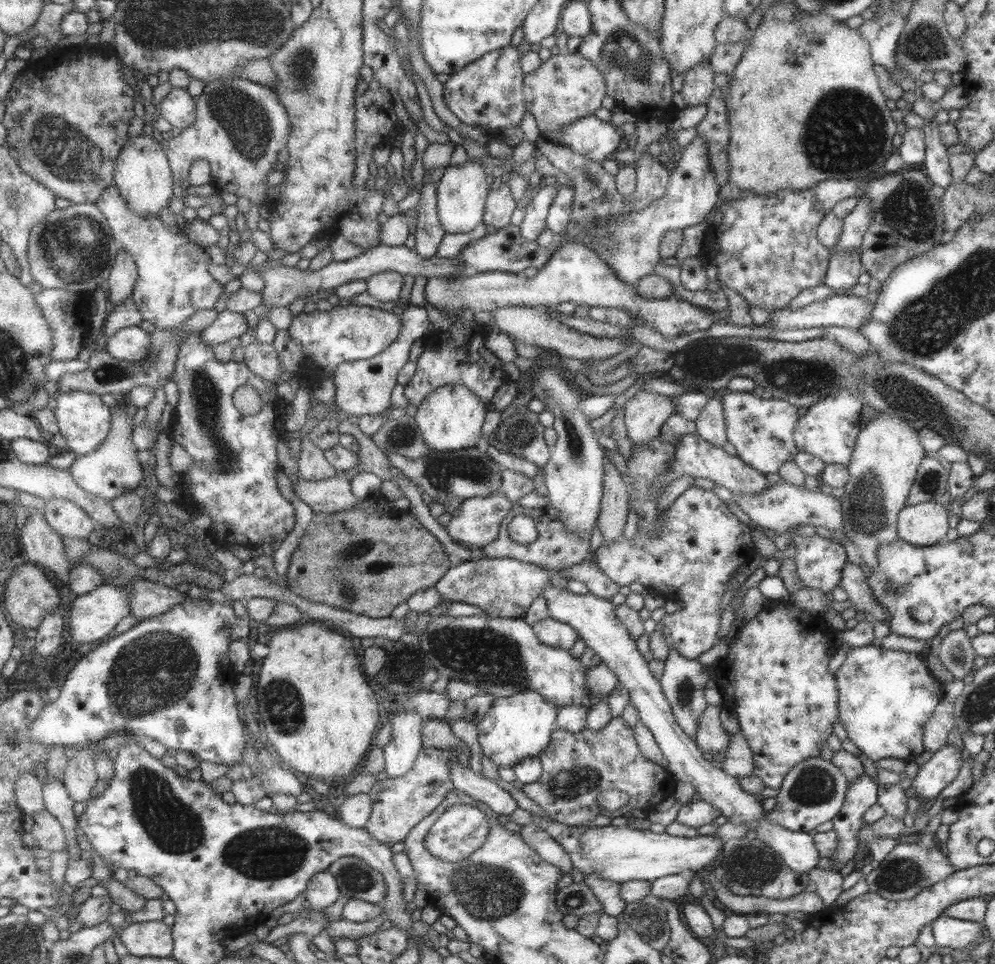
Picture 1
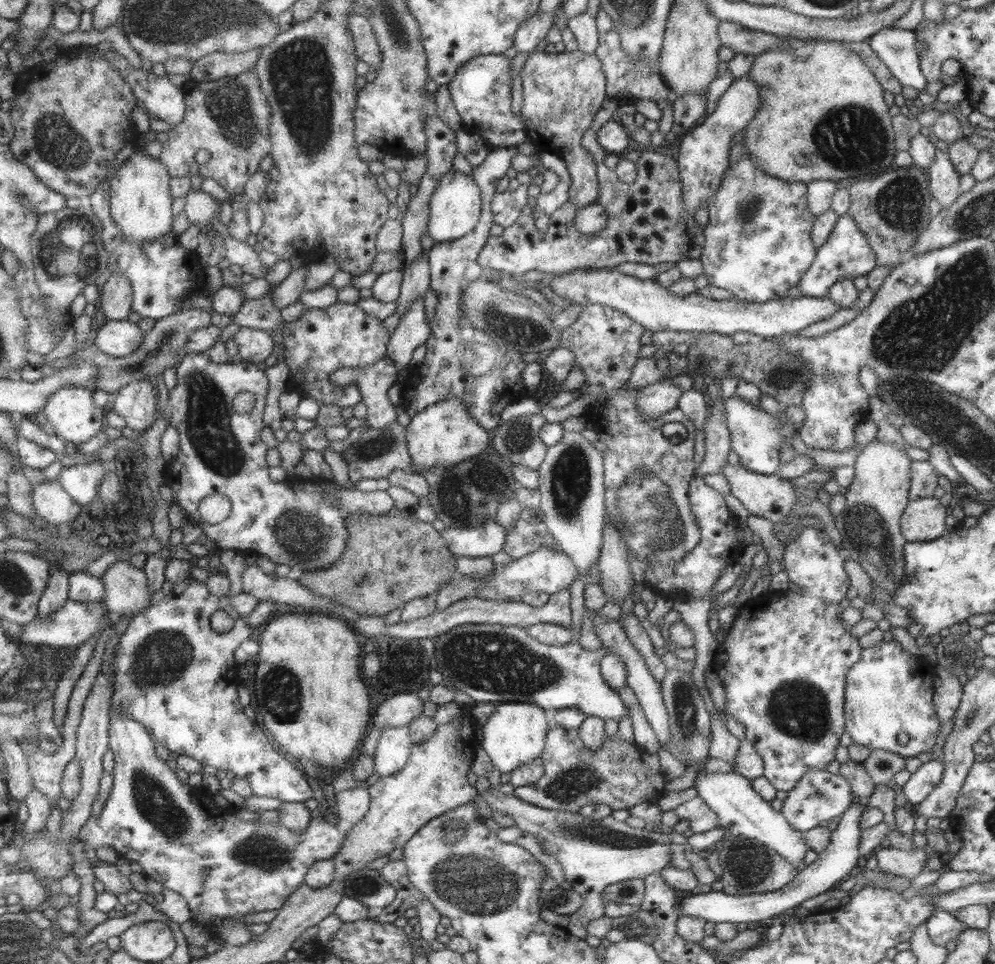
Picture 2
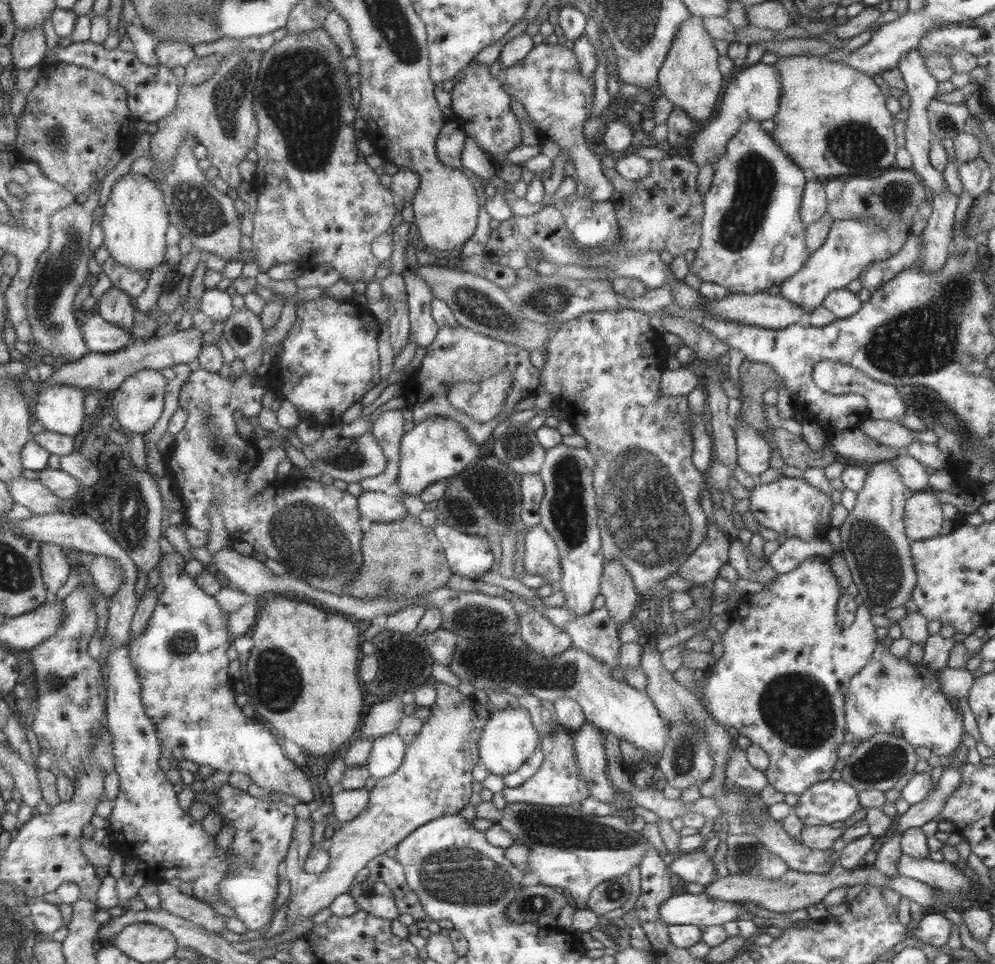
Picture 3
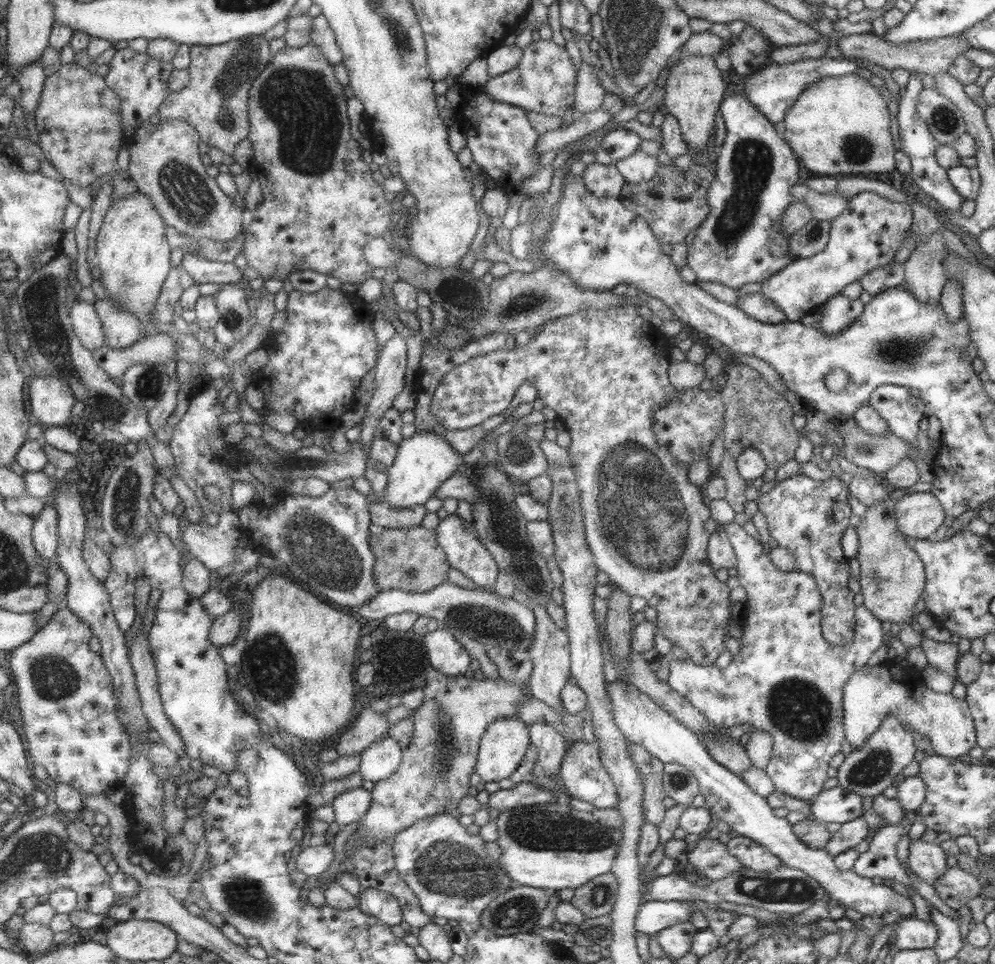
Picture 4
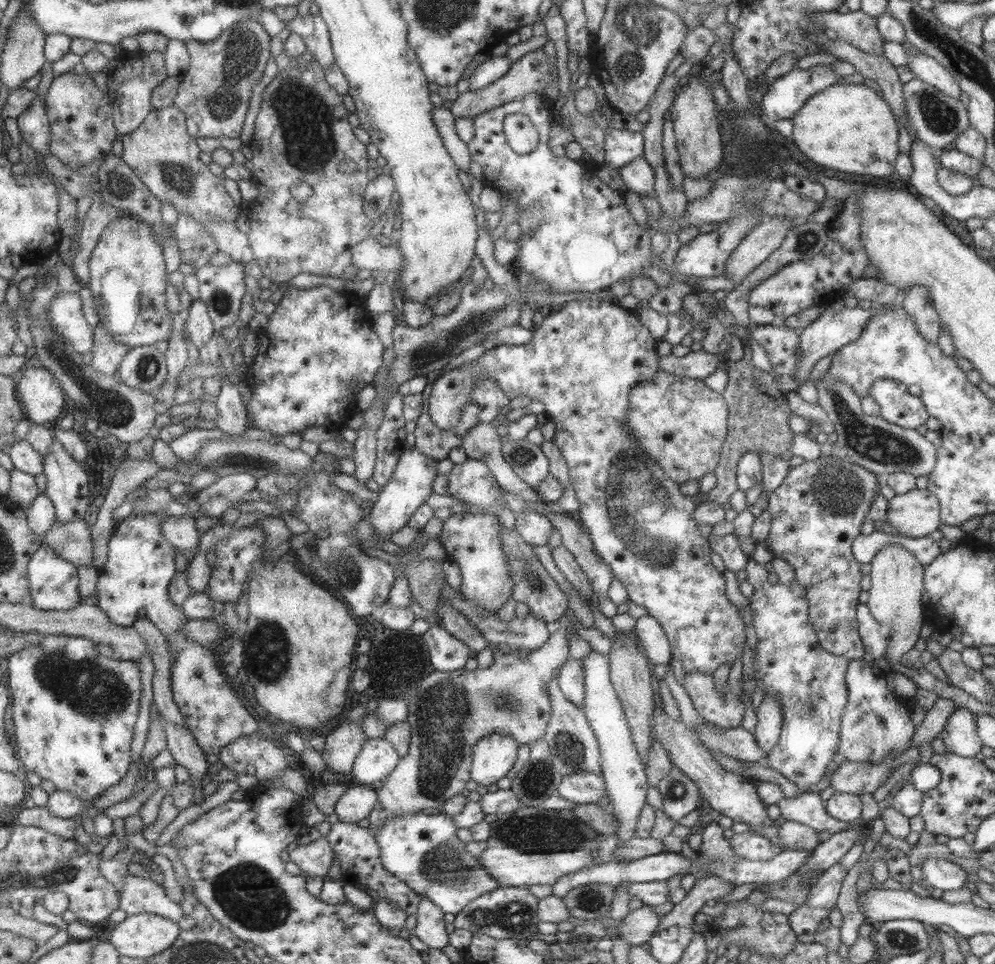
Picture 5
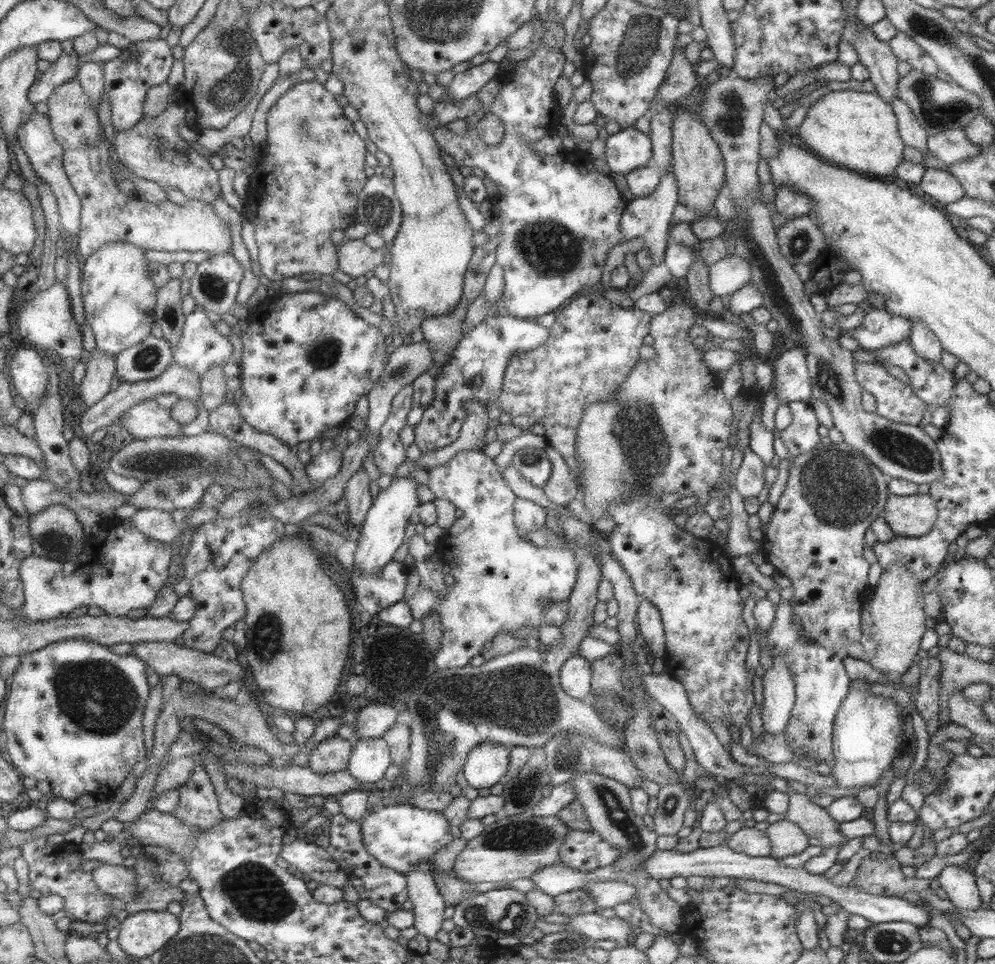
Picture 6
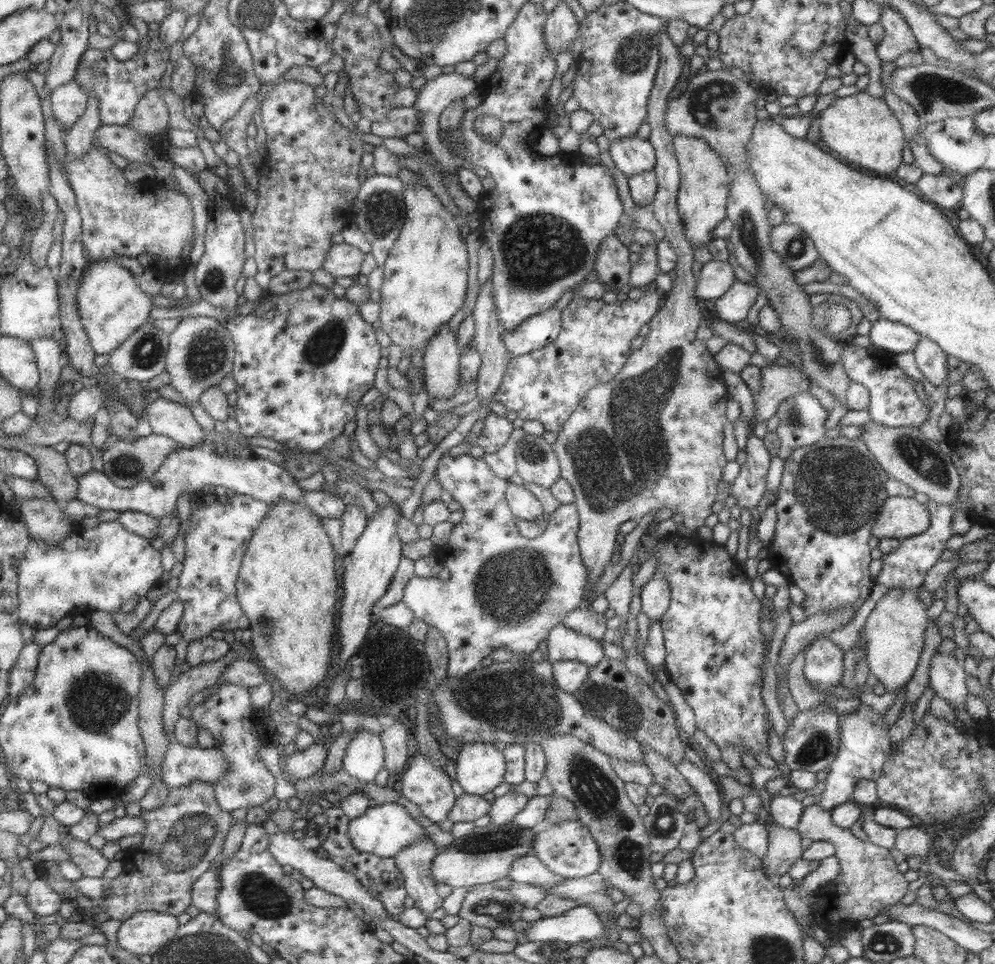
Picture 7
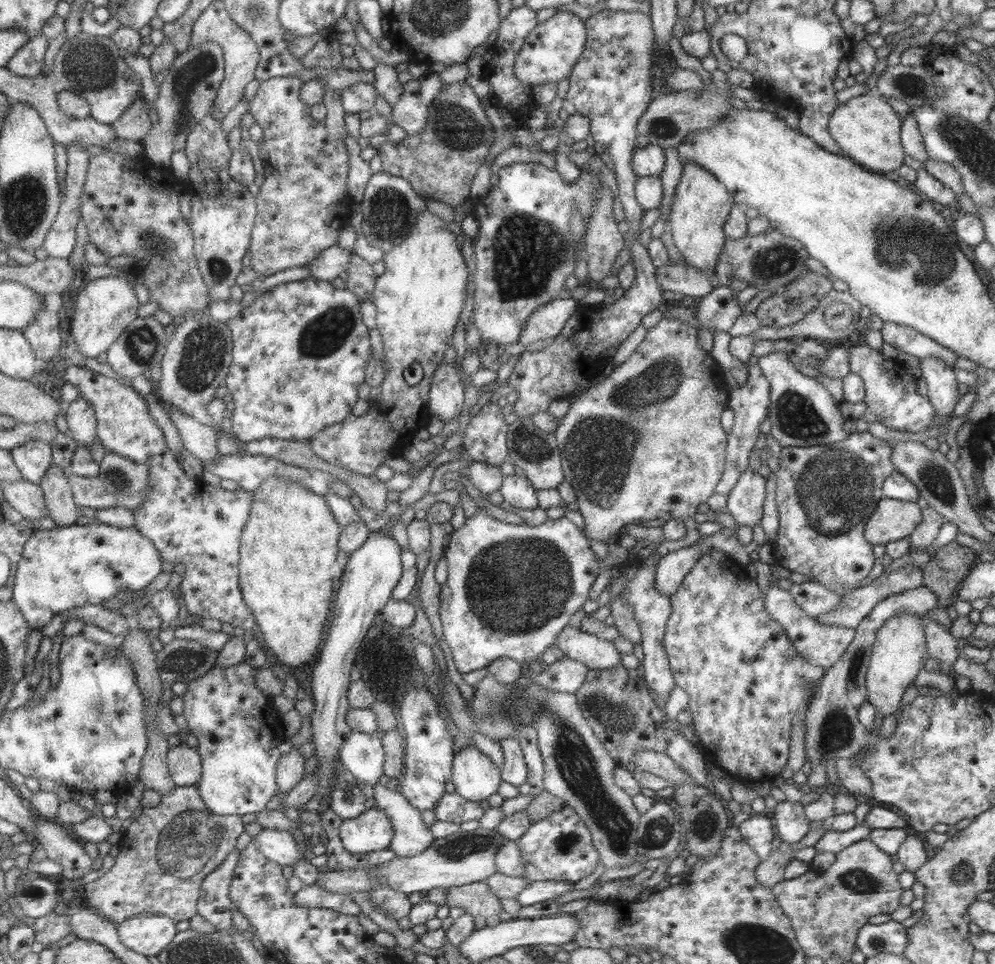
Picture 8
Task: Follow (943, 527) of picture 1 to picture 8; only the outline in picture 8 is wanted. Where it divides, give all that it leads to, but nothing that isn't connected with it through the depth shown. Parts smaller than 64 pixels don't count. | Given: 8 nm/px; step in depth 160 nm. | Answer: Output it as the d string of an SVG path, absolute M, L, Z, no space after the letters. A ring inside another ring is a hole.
M880 498L864 524L864 537L869 544L885 544L906 538L921 522L922 510L913 502Z

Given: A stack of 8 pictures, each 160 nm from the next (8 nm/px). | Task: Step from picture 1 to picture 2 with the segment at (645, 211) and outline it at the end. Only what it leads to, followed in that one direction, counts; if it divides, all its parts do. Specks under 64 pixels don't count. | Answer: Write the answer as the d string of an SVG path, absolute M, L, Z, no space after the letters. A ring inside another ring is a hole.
M746 74L734 79L726 91L719 97L717 105L702 123L695 125L678 145L675 161L682 184L682 203L688 212L694 212L702 202L709 202L715 194L721 179L729 165L730 138L733 133L743 131L749 120L760 107L758 88Z

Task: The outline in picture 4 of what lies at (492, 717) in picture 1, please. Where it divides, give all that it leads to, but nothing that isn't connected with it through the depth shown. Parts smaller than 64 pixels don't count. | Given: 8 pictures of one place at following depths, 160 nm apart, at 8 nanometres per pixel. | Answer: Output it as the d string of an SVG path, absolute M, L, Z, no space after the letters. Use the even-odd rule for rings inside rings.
M499 718L486 727L478 742L478 752L474 764L474 772L479 776L480 782L496 782L508 778L517 769L523 760L525 751L530 746L528 725L516 718Z

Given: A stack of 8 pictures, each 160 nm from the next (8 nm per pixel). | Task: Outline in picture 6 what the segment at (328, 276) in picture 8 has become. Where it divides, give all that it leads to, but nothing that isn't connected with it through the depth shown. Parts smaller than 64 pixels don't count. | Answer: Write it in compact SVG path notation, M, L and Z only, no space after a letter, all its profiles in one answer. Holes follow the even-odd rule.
M345 240L337 248L337 270L351 279L373 271L375 267L389 256L389 247L373 250L363 240Z

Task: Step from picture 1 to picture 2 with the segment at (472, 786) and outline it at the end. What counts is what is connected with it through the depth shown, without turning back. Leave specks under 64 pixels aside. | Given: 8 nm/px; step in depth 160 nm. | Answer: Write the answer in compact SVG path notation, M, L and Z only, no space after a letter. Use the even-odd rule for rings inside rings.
M496 787L483 790L478 795L490 810L510 816L520 831L533 835L543 852L555 860L564 872L565 886L575 890L582 898L580 907L569 917L566 928L577 938L584 939L586 926L603 916L600 894L608 884L631 878L643 879L648 874L660 872L671 862L669 843L674 841L670 833L632 828L625 821L614 820L611 815L602 819L591 819L580 813L549 810L529 804L512 794L501 794Z

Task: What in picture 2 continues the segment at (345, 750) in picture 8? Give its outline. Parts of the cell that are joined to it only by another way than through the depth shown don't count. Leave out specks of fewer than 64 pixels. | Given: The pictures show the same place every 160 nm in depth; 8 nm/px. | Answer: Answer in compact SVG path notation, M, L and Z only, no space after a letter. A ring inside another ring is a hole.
M406 726L383 729L372 757L374 772L380 778L399 773L407 764L411 746Z

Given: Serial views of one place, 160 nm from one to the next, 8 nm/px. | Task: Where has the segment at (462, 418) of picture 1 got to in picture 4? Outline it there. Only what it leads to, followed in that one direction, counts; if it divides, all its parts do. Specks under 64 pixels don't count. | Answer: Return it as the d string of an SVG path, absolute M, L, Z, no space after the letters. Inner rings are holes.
M415 431L409 438L402 438L393 464L388 470L388 482L386 483L386 494L384 496L385 506L389 508L411 508L425 504L428 498L434 496L439 484L449 478L454 470L457 470L457 466L462 464L461 456L462 454L456 453L451 448L449 441L446 441L444 436L435 434L433 431Z

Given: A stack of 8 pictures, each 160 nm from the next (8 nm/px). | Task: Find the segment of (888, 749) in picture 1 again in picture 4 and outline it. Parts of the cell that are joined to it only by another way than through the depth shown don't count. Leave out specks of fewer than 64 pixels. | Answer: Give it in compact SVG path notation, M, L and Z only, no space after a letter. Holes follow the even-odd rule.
M891 661L878 665L863 665L845 681L842 688L842 722L844 741L851 750L859 748L881 722L893 716L924 737L924 742L937 756L959 759L976 745L975 726L964 699L951 693L939 693L924 684L910 681L912 669L898 667Z

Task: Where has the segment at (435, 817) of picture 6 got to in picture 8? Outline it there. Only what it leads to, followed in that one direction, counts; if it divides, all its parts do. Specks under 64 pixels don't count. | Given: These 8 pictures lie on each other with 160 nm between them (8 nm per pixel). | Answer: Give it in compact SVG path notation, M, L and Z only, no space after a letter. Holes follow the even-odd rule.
M375 806L355 818L340 819L337 832L343 849L351 854L389 849L393 837L391 821Z

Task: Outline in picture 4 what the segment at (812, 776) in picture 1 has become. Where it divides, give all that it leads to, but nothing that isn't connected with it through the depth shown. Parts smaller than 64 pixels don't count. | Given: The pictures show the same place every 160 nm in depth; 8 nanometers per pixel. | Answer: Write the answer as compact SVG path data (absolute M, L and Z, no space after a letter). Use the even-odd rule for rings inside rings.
M839 785L835 788L823 788L814 799L809 800L810 818L842 825L862 816L861 800L857 794Z

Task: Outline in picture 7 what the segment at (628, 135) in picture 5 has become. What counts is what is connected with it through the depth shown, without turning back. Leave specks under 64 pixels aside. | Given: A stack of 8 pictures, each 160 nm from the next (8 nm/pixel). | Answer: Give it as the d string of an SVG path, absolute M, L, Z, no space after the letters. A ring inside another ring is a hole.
M637 135L610 141L609 158L625 176L651 170L655 166L654 148L647 139Z

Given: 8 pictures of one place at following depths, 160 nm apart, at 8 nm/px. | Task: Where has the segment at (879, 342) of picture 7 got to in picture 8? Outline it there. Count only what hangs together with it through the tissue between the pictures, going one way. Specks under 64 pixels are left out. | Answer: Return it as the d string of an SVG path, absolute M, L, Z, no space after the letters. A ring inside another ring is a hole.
M883 323L878 331L881 333L882 342L919 360L933 356L933 358L939 358L943 364L953 369L955 358L959 358L954 352L948 351L931 338L927 338L924 334L908 326Z

